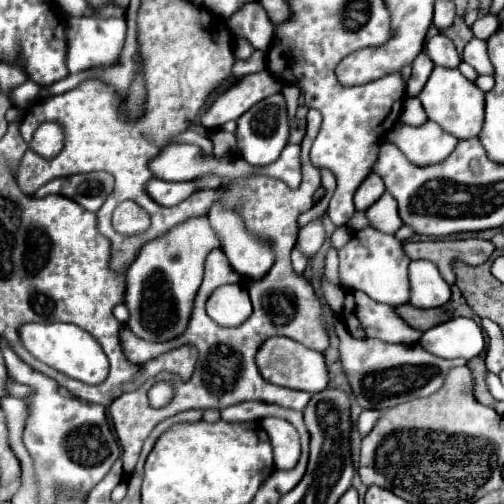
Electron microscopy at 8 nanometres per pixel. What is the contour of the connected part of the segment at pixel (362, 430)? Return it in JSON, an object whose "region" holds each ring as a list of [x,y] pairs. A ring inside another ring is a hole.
{"region":[[[362,411],[360,413],[360,417],[356,421],[360,437],[366,437],[372,431],[372,427],[374,427],[374,423],[376,423],[378,417],[380,417],[380,411]]]}

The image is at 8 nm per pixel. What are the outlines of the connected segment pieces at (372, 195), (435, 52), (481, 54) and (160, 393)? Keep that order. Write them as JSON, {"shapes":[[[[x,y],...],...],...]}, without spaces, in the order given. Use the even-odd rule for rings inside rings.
{"shapes":[[[[370,173],[354,193],[354,205],[358,211],[366,211],[370,205],[374,205],[384,193],[384,181],[376,175]]],[[[438,33],[436,37],[426,41],[426,53],[434,61],[434,65],[448,67],[448,69],[456,69],[460,65],[460,57],[456,53],[454,43],[442,33]]],[[[472,39],[466,47],[464,47],[464,53],[462,53],[464,61],[468,65],[472,65],[480,75],[494,75],[494,67],[488,59],[488,51],[486,51],[486,41],[482,39]]],[[[156,383],[148,391],[148,397],[150,397],[150,405],[152,407],[162,407],[172,399],[172,387],[168,383]]]]}

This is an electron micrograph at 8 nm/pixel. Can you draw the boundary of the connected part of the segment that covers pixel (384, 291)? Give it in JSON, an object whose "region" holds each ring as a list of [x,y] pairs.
{"region":[[[366,227],[362,231],[356,231],[352,235],[352,239],[342,249],[338,249],[338,257],[340,257],[340,267],[338,267],[340,285],[344,285],[348,289],[364,291],[370,299],[374,299],[378,303],[386,303],[386,305],[408,303],[408,295],[410,295],[408,263],[410,263],[410,259],[402,251],[402,243],[398,239],[394,239],[394,235],[386,235],[372,227]]]}

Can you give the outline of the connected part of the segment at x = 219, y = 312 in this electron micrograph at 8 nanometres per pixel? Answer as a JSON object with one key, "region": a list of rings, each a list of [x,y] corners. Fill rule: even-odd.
{"region":[[[224,285],[216,289],[208,303],[206,313],[220,327],[238,327],[252,315],[252,303],[248,291],[240,285]]]}

